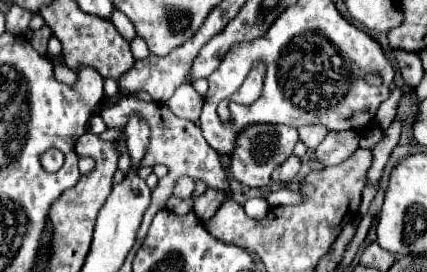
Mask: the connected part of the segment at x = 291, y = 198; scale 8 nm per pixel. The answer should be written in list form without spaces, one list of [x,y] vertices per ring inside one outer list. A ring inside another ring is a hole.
[[[280,189],[273,191],[267,196],[267,202],[269,206],[293,206],[297,202],[303,202],[305,196],[301,192],[293,192],[293,190]]]

